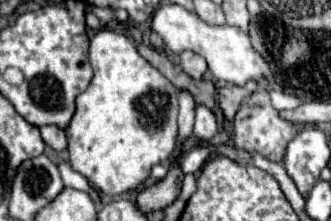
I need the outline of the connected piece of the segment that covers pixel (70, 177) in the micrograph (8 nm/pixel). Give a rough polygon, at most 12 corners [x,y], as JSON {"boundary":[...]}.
{"boundary":[[61,161],[59,173],[65,187],[81,189],[93,195],[95,203],[101,205],[99,193],[75,173],[67,161]]}

